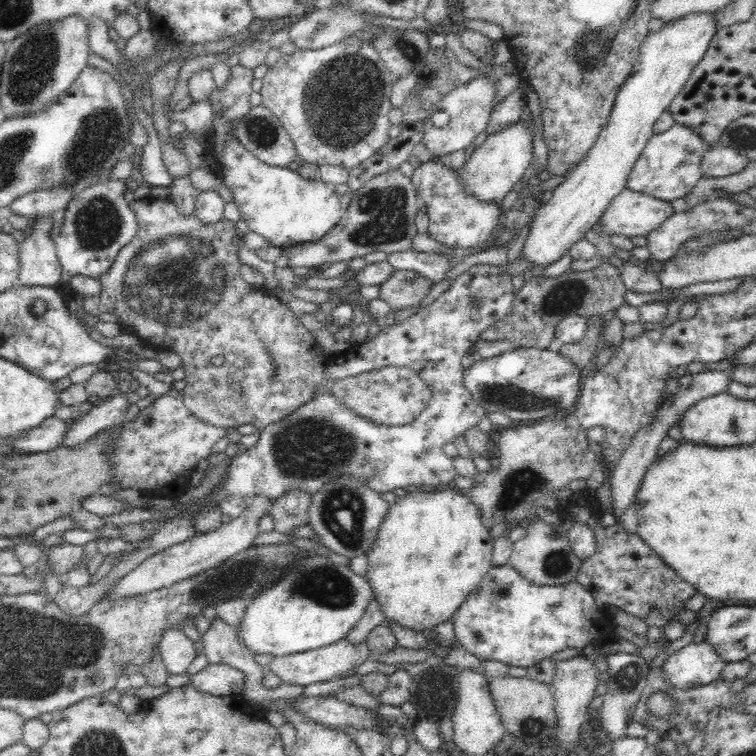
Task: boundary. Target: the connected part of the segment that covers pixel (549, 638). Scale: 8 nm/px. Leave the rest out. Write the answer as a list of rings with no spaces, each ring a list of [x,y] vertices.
[[[509,564],[491,567],[466,600],[453,614],[453,623],[457,643],[466,651],[476,655],[480,661],[496,660],[526,669],[567,648],[583,651],[600,651],[601,647],[615,635],[615,623],[610,620],[605,610],[596,602],[594,595],[584,590],[578,581],[559,585],[538,585],[526,580]]]

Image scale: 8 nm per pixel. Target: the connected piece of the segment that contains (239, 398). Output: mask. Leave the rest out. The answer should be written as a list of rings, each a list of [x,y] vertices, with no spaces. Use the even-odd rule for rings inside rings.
[[[150,197],[134,200],[129,204],[130,209],[135,213],[138,222],[138,232],[136,237],[126,244],[116,258],[112,260],[108,272],[104,272],[98,281],[100,281],[101,292],[96,297],[87,295],[84,298],[82,309],[92,317],[99,317],[103,313],[112,313],[118,317],[116,324],[122,332],[128,332],[140,340],[144,347],[154,348],[154,350],[172,350],[181,358],[181,366],[186,374],[186,386],[184,391],[184,406],[188,408],[196,419],[206,424],[212,424],[213,427],[228,427],[237,428],[242,424],[254,424],[256,431],[284,416],[288,416],[288,412],[294,412],[304,400],[312,398],[312,392],[331,392],[344,407],[351,408],[356,414],[367,418],[369,421],[386,426],[400,426],[411,423],[425,408],[428,401],[431,399],[430,387],[415,373],[410,367],[402,366],[384,366],[384,368],[374,369],[372,371],[357,374],[340,380],[330,379],[326,377],[324,366],[327,355],[316,355],[318,352],[318,344],[314,335],[306,328],[300,319],[296,318],[292,310],[288,309],[285,303],[281,302],[273,294],[269,294],[261,287],[248,284],[241,275],[241,261],[239,259],[239,249],[244,245],[242,241],[243,235],[237,231],[234,223],[227,222],[226,218],[218,223],[202,223],[198,219],[198,215],[194,212],[192,215],[184,215],[180,213],[176,204],[170,198],[160,199],[159,197]],[[214,356],[224,356],[224,364],[222,367],[213,367],[212,358]]]

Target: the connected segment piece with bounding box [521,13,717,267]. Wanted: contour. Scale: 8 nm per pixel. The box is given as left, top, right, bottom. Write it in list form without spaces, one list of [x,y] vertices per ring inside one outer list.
[[[694,13],[651,32],[639,48],[636,66],[616,92],[610,116],[587,156],[553,190],[551,200],[541,205],[521,254],[533,266],[549,266],[583,239],[599,221],[610,202],[624,188],[630,172],[653,135],[653,128],[672,99],[680,92],[692,68],[702,60],[717,26],[712,13]]]

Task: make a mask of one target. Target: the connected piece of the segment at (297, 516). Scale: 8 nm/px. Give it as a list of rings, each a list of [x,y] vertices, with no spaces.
[[[298,490],[286,491],[272,502],[269,512],[275,522],[275,531],[292,535],[290,532],[294,528],[309,524],[310,502],[310,495]]]

